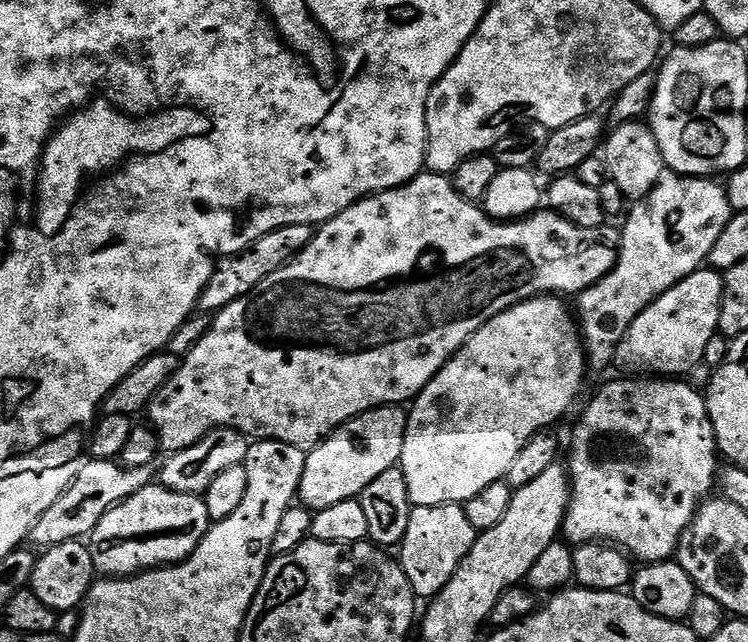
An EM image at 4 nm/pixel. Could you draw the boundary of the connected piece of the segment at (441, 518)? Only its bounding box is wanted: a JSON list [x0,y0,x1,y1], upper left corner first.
[398,504,478,598]

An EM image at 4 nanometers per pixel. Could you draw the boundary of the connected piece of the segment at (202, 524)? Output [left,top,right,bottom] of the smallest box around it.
[88,482,210,578]

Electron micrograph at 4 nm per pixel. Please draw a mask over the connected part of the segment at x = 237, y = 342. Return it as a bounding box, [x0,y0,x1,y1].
[146,170,622,453]

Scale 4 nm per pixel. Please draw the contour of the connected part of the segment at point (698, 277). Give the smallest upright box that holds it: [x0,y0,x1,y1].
[615,271,724,378]

